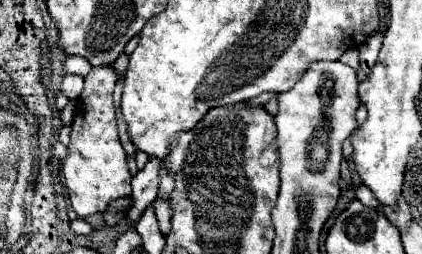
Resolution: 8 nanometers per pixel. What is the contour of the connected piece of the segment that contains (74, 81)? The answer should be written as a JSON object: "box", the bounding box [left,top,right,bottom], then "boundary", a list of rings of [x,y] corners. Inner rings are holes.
{"box":[60,75,84,99],"boundary":[[[66,75],[60,89],[68,95],[68,99],[76,99],[82,93],[82,87],[84,87],[84,77],[82,75]]]}

